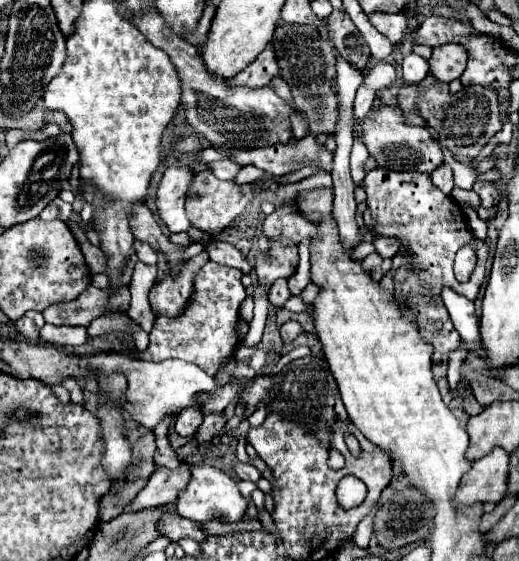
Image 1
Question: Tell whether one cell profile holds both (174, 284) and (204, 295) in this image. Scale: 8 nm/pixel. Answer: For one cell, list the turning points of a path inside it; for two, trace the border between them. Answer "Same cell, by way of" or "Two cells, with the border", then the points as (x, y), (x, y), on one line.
Two cells, with the border (156, 316), (166, 315), (175, 318), (186, 310), (190, 304), (190, 296), (194, 292), (195, 275), (210, 260)

